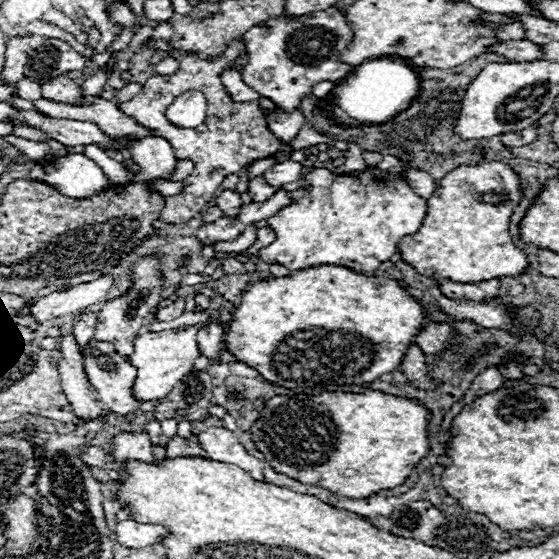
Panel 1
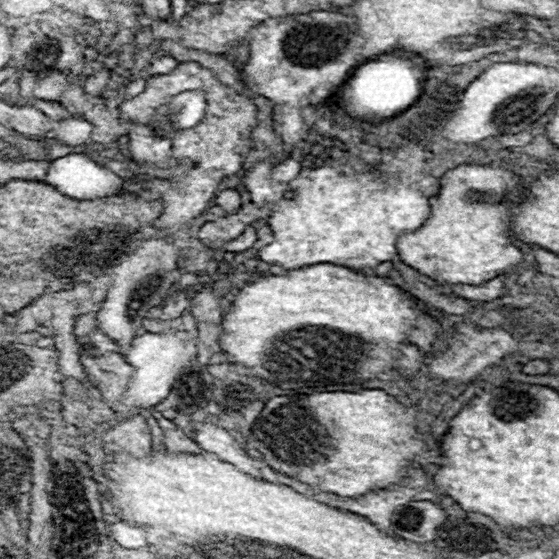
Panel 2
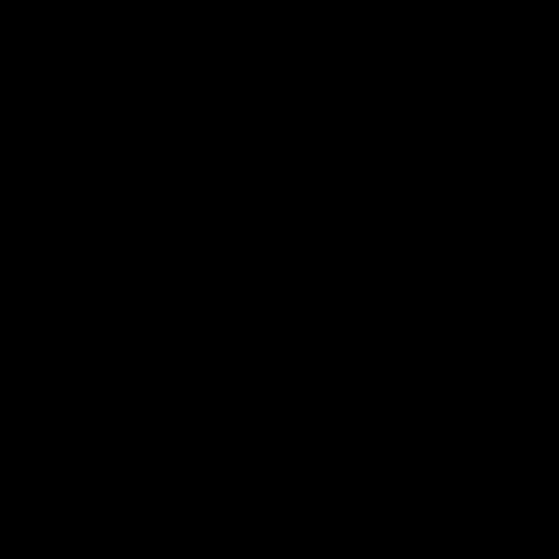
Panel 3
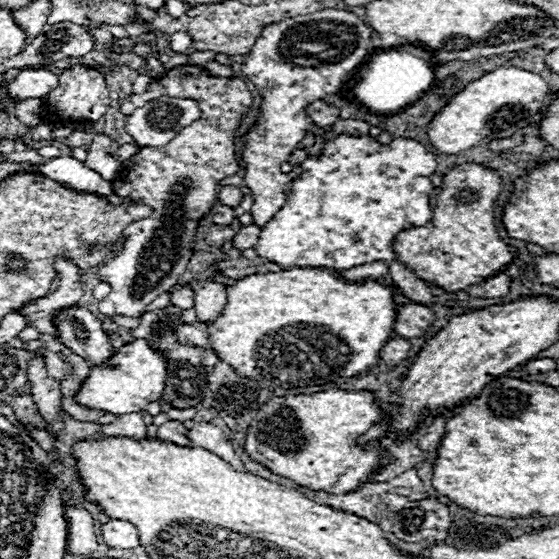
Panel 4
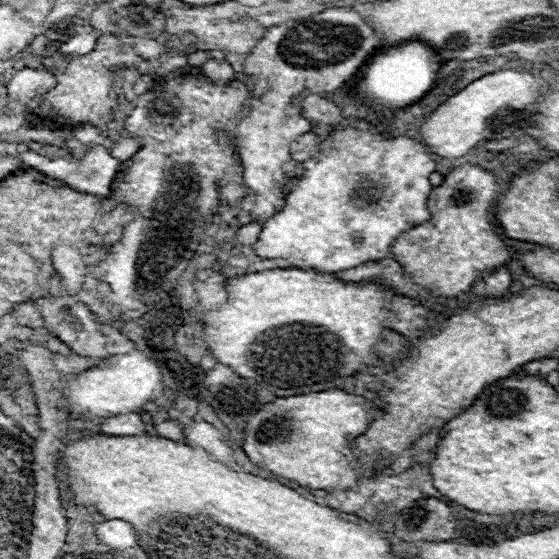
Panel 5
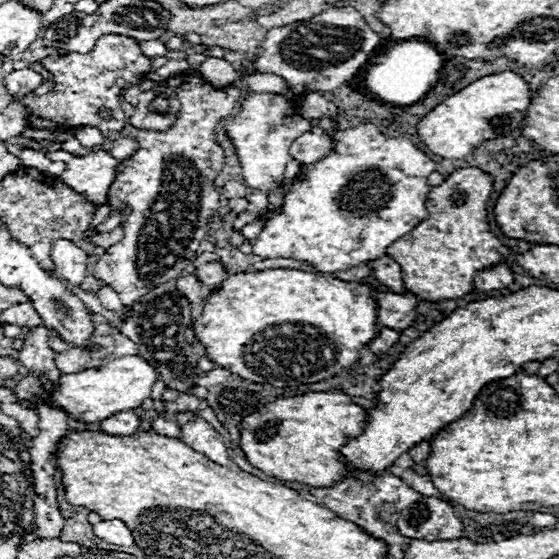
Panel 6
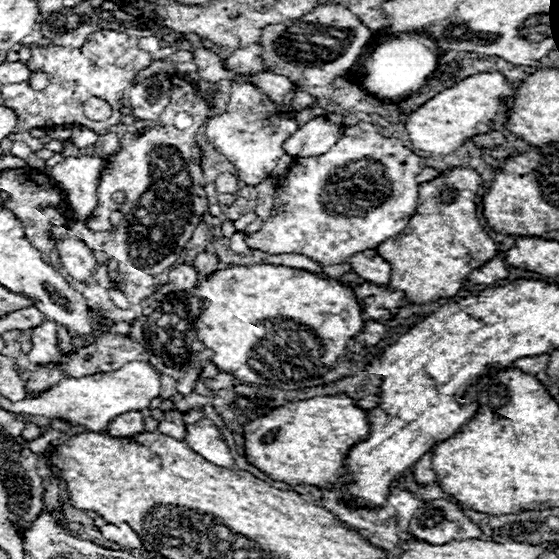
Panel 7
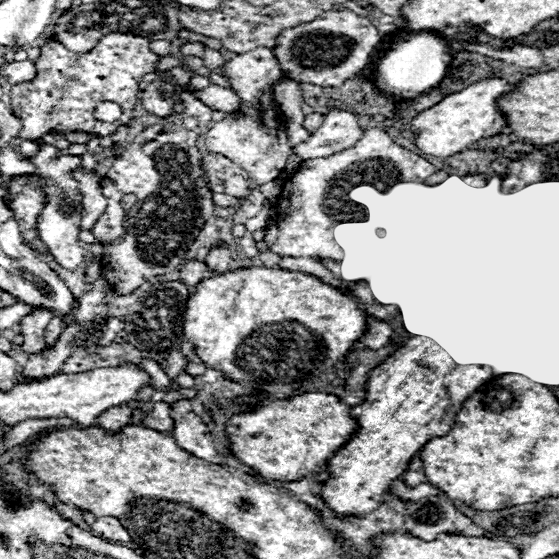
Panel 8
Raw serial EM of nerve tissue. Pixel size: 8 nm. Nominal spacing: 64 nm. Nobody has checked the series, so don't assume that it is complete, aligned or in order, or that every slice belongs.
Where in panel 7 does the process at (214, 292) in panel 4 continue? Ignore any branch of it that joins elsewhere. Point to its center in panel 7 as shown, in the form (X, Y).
(207, 263)

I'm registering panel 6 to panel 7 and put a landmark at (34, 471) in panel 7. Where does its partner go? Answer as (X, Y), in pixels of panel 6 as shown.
(25, 467)

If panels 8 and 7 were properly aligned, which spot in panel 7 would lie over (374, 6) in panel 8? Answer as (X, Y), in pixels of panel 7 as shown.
(365, 2)

